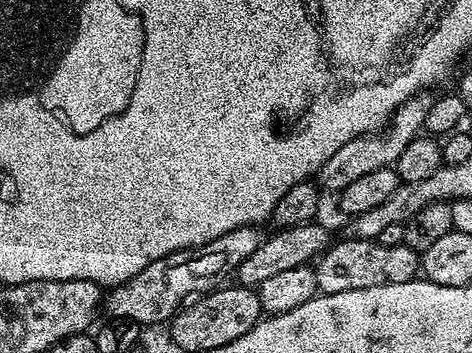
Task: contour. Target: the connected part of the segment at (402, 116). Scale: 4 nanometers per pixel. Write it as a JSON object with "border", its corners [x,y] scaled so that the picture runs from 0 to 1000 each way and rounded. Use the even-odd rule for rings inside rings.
{"border":[[[907,261],[873,266],[833,317],[811,374],[761,380],[737,408],[725,408],[725,419],[716,419],[716,431],[708,431],[708,442],[699,442],[699,453],[691,453],[691,465],[682,465],[682,476],[674,484],[676,524],[689,541],[695,535],[718,544],[733,533],[733,521],[761,510],[765,499],[775,499],[775,487],[792,487],[801,476],[818,476],[820,470],[837,473],[843,442],[852,442],[860,408],[869,408],[869,397],[892,388],[903,317],[911,317],[915,283],[917,269]]]}

